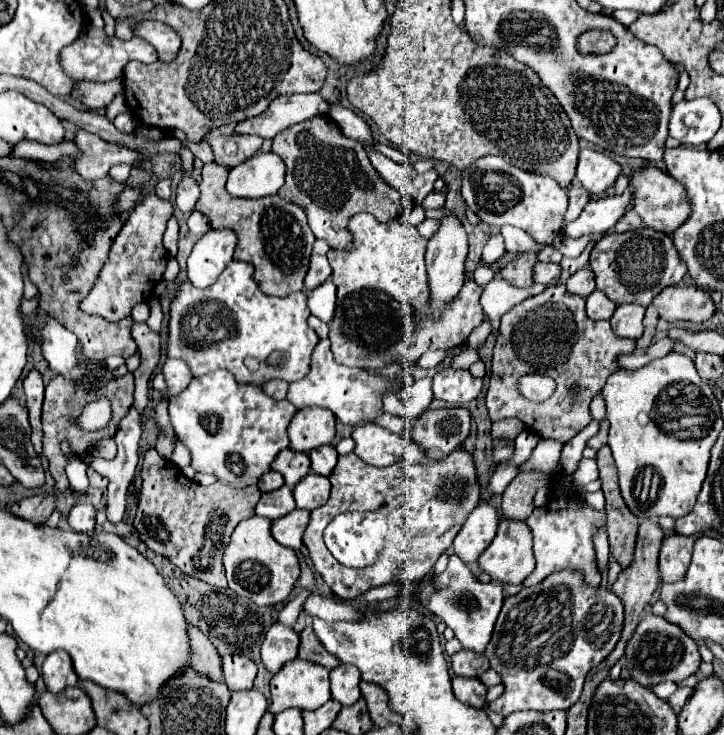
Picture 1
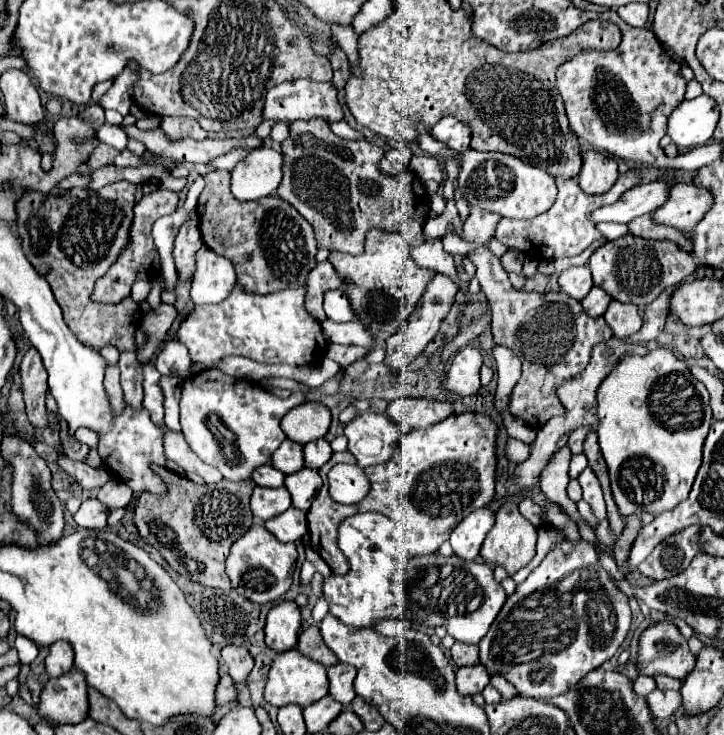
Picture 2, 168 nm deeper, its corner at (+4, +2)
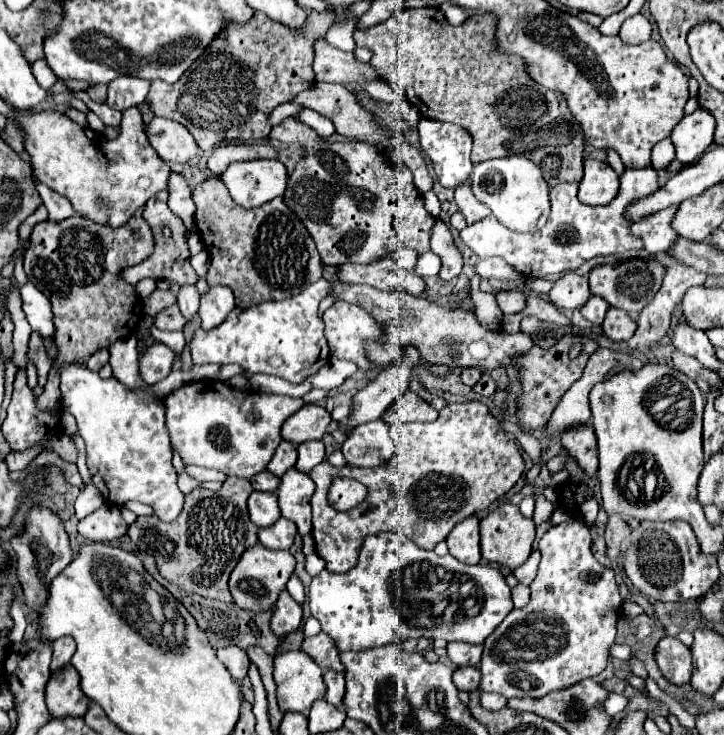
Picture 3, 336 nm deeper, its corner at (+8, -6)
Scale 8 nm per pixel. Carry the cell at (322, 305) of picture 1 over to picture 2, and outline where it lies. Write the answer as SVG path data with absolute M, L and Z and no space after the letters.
M330 290L324 296L324 310L326 310L326 316L334 322L354 322L354 320L358 320L350 302L348 302L348 294L344 290Z

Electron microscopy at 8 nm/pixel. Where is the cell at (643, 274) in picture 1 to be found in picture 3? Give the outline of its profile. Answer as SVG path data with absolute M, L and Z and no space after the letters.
M632 258L632 260L618 262L618 264L598 264L594 270L590 270L590 292L596 294L596 296L592 296L580 308L582 316L590 324L600 326L610 306L616 306L616 308L620 308L628 314L640 312L648 302L652 302L652 298L660 290L662 282L664 282L664 276L666 276L664 270L666 270L664 264L660 264L654 258Z

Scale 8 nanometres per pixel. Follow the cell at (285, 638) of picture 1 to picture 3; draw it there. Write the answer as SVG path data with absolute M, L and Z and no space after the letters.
M284 590L284 594L280 594L276 608L272 612L272 620L270 620L272 634L276 638L284 638L290 632L296 632L300 628L300 622L302 622L302 608Z

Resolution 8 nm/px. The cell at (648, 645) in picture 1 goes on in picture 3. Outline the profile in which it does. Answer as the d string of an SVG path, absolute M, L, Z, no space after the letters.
M664 636L654 652L654 660L662 672L662 676L676 686L690 682L692 676L692 656L690 648L684 646L678 638Z

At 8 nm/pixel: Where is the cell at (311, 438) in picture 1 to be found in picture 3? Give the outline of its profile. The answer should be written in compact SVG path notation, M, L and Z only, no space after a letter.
M304 404L282 424L282 438L300 446L310 440L322 440L330 424L330 412L318 404Z

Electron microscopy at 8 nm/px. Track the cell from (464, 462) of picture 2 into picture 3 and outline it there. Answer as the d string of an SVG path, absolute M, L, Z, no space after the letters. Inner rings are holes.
M482 402L448 404L440 410L436 422L408 424L406 428L406 440L400 442L398 454L394 454L384 466L356 468L346 464L336 468L324 460L310 472L310 478L316 484L310 502L312 538L316 542L316 554L324 558L330 572L346 574L354 568L364 536L384 530L402 532L422 550L434 550L434 546L446 540L448 532L452 532L458 522L474 512L486 510L506 494L524 472L524 462L516 444L508 440L500 422ZM334 476L360 480L368 486L368 498L356 510L334 510L326 500Z

